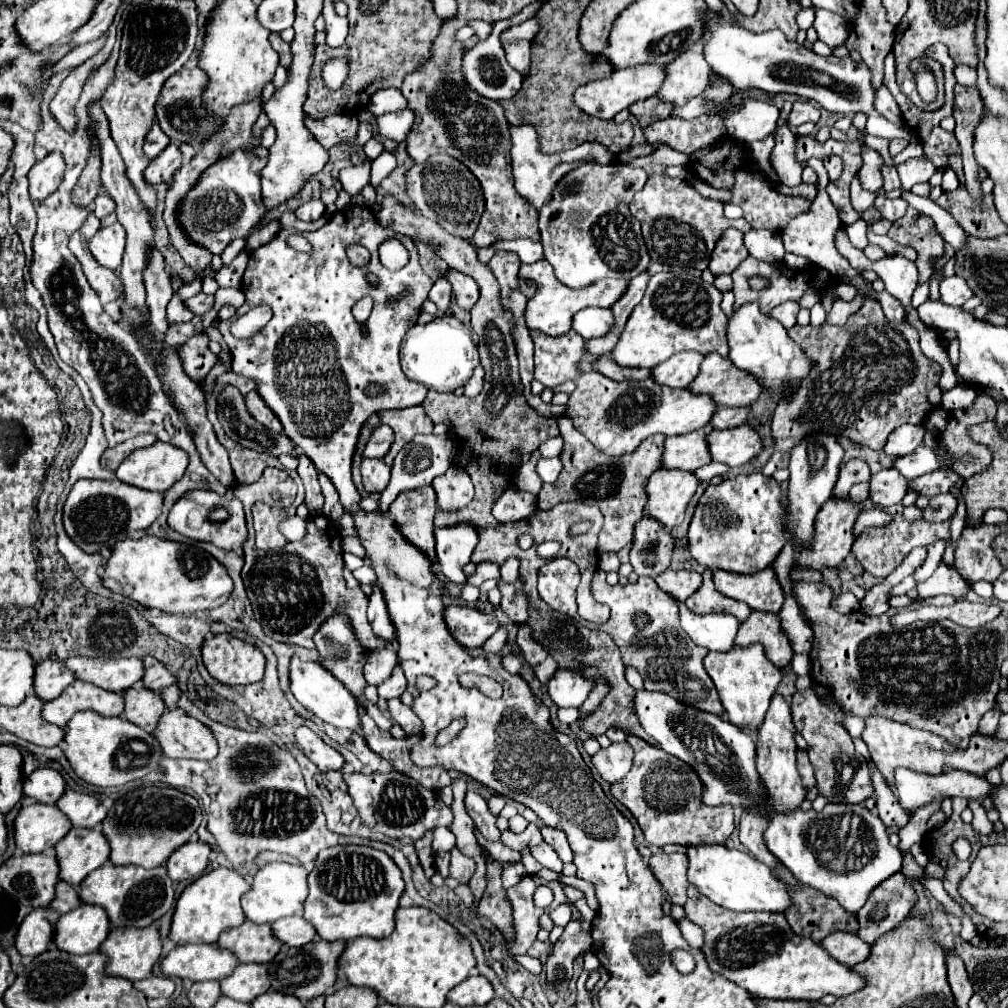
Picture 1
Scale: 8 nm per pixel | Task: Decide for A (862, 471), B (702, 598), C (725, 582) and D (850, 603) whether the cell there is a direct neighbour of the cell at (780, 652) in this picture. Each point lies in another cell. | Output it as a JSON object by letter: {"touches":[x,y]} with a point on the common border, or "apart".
{"A":"apart","B":{"touches":[746,618]},"C":{"touches":[764,612]},"D":"apart"}

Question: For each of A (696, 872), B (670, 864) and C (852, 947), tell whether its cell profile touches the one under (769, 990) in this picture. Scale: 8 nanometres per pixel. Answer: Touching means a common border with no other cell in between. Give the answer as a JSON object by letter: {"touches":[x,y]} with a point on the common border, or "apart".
{"A":{"touches":[730,908]},"B":{"touches":[686,895]},"C":{"touches":[833,957]}}

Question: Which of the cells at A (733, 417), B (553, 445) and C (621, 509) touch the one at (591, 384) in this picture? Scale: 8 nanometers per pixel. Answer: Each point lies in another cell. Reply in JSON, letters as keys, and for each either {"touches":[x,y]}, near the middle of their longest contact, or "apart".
{"A":{"touches":[711,416]},"B":"apart","C":{"touches":[601,450]}}

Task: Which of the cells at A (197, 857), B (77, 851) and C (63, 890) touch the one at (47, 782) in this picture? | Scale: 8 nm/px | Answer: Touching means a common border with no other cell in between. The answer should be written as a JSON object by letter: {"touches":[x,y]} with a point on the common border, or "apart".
{"A":"apart","B":"apart","C":"apart"}

